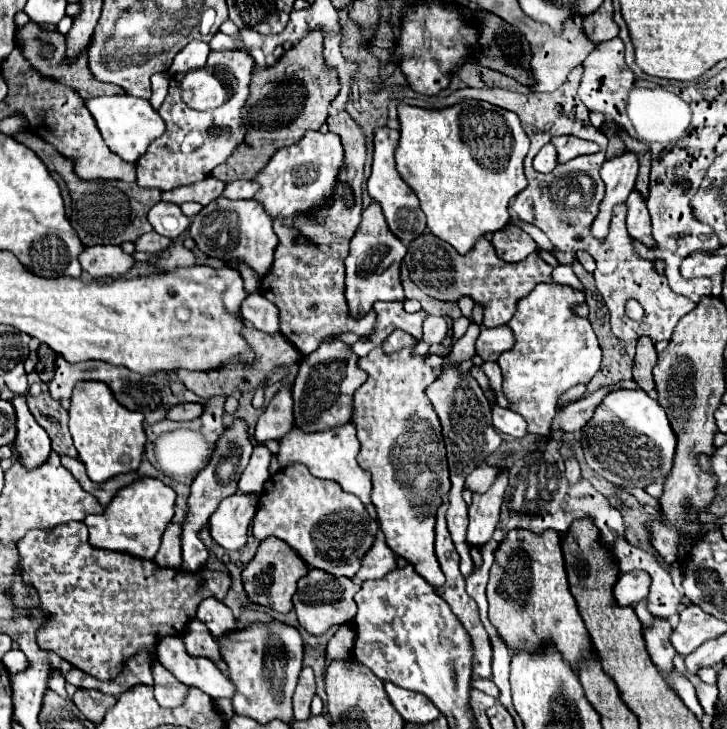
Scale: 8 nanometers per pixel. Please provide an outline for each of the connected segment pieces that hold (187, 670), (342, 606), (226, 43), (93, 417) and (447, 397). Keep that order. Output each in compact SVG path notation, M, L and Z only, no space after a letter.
M167 637L157 645L159 663L169 669L181 683L197 687L213 699L235 695L235 685L225 677L211 659L193 657L187 653L181 637Z
M311 569L309 575L305 575L297 581L297 591L293 595L295 613L297 613L301 627L311 635L321 635L333 625L343 625L343 623L353 621L355 611L357 611L353 595L357 591L359 591L359 587L347 577L333 577L325 571Z
M217 33L217 35L209 41L209 45L211 45L211 49L215 49L215 51L223 51L223 49L235 49L235 47L239 47L231 37L227 37L227 35L223 35L223 33Z
M83 381L73 389L69 409L69 431L73 445L93 483L103 483L115 475L137 471L145 451L147 435L143 431L143 415L123 409L105 383Z
M445 361L441 375L427 387L427 397L433 403L441 425L443 425L443 439L447 443L447 463L451 471L451 491L449 491L449 509L447 509L447 529L453 537L453 543L457 547L457 553L461 555L461 575L467 579L473 573L473 561L469 555L469 545L465 541L467 531L467 505L461 497L465 477L481 465L487 465L489 455L493 455L499 445L501 437L491 425L491 407L473 379L473 375L467 371L463 373L459 369L459 363Z

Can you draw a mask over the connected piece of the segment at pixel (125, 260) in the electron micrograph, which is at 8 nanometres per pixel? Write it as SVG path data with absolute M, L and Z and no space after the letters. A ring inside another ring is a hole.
M95 245L79 255L79 263L91 277L117 277L125 275L135 265L135 259L117 245Z

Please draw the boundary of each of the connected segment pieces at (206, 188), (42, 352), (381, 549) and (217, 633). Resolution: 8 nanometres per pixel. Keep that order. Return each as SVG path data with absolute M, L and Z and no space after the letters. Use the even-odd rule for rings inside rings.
M209 175L207 179L203 179L199 183L179 187L175 191L165 191L163 201L169 201L169 203L175 203L175 205L181 205L185 201L197 201L201 205L209 205L215 197L221 197L223 189L225 189L225 183Z
M45 343L39 345L37 355L39 355L39 361L37 361L35 371L41 375L41 379L43 379L43 377L51 379L51 377L53 377L53 363L55 363L55 357L57 357L57 355L55 355Z
M375 541L371 551L363 557L361 569L355 575L355 581L369 581L381 579L385 573L397 567L397 555L387 547L385 541Z
M213 597L205 599L199 609L197 609L197 619L201 623L207 625L209 633L215 637L215 639L221 639L223 635L231 633L231 629L237 629L237 623L235 623L235 617L231 613L231 609L221 603L221 601L215 601Z

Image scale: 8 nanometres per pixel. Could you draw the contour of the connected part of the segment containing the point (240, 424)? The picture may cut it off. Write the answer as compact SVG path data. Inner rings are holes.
M239 419L239 421L233 423L233 427L225 429L223 437L217 441L217 447L213 451L213 457L211 457L209 465L203 471L199 471L199 475L191 483L191 495L187 499L187 515L185 515L185 521L181 525L181 529L183 529L181 531L181 549L183 549L183 565L181 565L181 569L183 571L197 571L207 561L209 553L207 553L207 547L203 545L203 541L199 539L199 531L207 525L207 519L217 509L217 505L225 497L237 493L237 481L239 481L239 475L243 473L243 469L249 463L251 451L253 451L253 447L249 443L247 423Z

